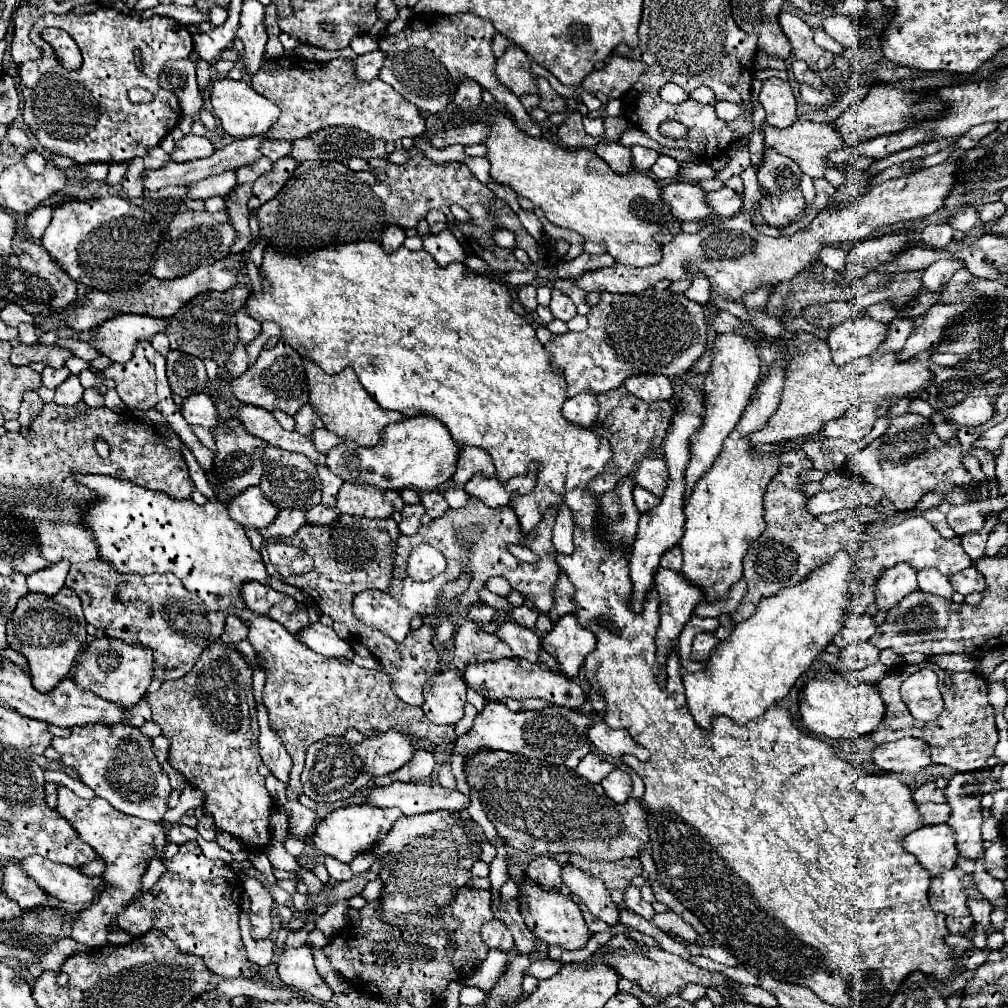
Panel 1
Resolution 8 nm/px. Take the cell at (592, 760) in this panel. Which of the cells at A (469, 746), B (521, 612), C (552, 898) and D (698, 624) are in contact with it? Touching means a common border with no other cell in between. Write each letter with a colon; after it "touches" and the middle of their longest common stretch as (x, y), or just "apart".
A: touches (581, 759)
B: apart
C: apart
D: apart

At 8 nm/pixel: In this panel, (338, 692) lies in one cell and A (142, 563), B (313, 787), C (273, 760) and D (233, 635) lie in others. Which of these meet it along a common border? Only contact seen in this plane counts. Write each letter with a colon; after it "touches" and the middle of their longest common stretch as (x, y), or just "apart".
A: touches (236, 606)
B: touches (305, 756)
C: touches (280, 740)
D: touches (241, 621)

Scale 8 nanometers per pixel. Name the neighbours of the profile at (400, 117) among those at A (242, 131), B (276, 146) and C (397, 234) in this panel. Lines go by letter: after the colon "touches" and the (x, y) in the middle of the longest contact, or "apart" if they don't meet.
A: touches (267, 99)
B: touches (280, 139)
C: apart

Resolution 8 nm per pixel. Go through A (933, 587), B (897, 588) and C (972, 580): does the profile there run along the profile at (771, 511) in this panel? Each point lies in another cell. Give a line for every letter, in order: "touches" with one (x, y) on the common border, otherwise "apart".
A: touches (935, 569)
B: touches (896, 565)
C: touches (961, 570)

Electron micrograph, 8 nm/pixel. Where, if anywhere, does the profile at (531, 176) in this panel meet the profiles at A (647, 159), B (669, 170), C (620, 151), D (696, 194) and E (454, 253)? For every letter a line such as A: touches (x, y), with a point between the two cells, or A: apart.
A: touches (640, 171)
B: touches (652, 176)
C: touches (609, 165)
D: touches (669, 205)
E: apart

